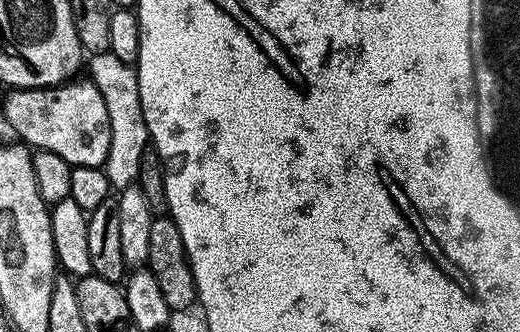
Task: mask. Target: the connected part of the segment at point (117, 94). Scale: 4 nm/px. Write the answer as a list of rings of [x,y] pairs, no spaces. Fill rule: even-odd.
[[[108,52],[92,53],[87,60],[88,77],[95,82],[99,94],[106,103],[111,123],[111,148],[103,165],[112,189],[132,187],[141,165],[142,154],[149,144],[149,131],[143,120],[142,102],[139,100],[139,84],[136,69]],[[89,68],[89,72],[88,72]]]

